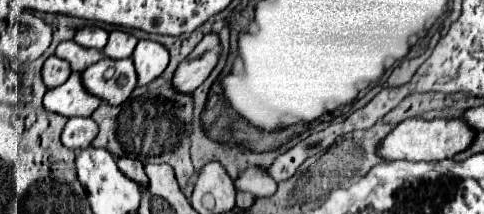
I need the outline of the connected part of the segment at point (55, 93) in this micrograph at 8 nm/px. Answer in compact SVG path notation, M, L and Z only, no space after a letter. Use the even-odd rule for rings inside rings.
M71 74L69 80L53 90L47 90L43 98L43 106L47 112L61 114L65 118L87 118L99 108L101 100L93 98L89 92L85 92L81 84L81 76Z

